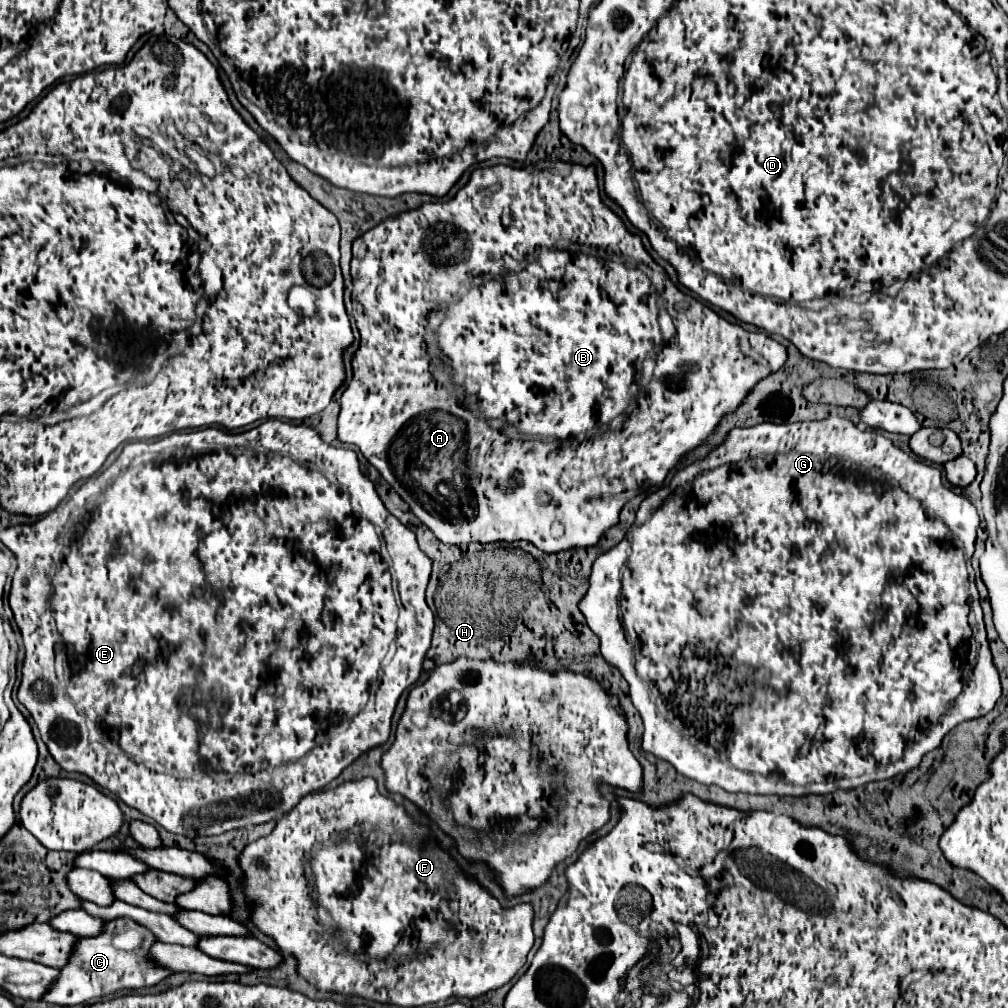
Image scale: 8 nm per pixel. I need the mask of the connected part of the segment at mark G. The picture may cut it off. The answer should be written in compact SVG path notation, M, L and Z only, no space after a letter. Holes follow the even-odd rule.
M830 416L820 422L734 428L704 460L678 470L668 488L656 490L640 504L626 538L596 558L580 612L590 630L600 638L604 660L616 666L630 686L632 704L644 720L642 748L646 752L670 762L680 774L696 776L692 780L720 786L726 792L806 796L848 790L916 768L922 756L938 748L954 726L988 714L1000 698L1000 678L986 642L980 598L970 568L978 524L980 518L972 502L946 488L938 468L910 458L880 432L860 430L848 418ZM648 686L650 696L656 696L660 714L652 708L652 700L648 700Z

